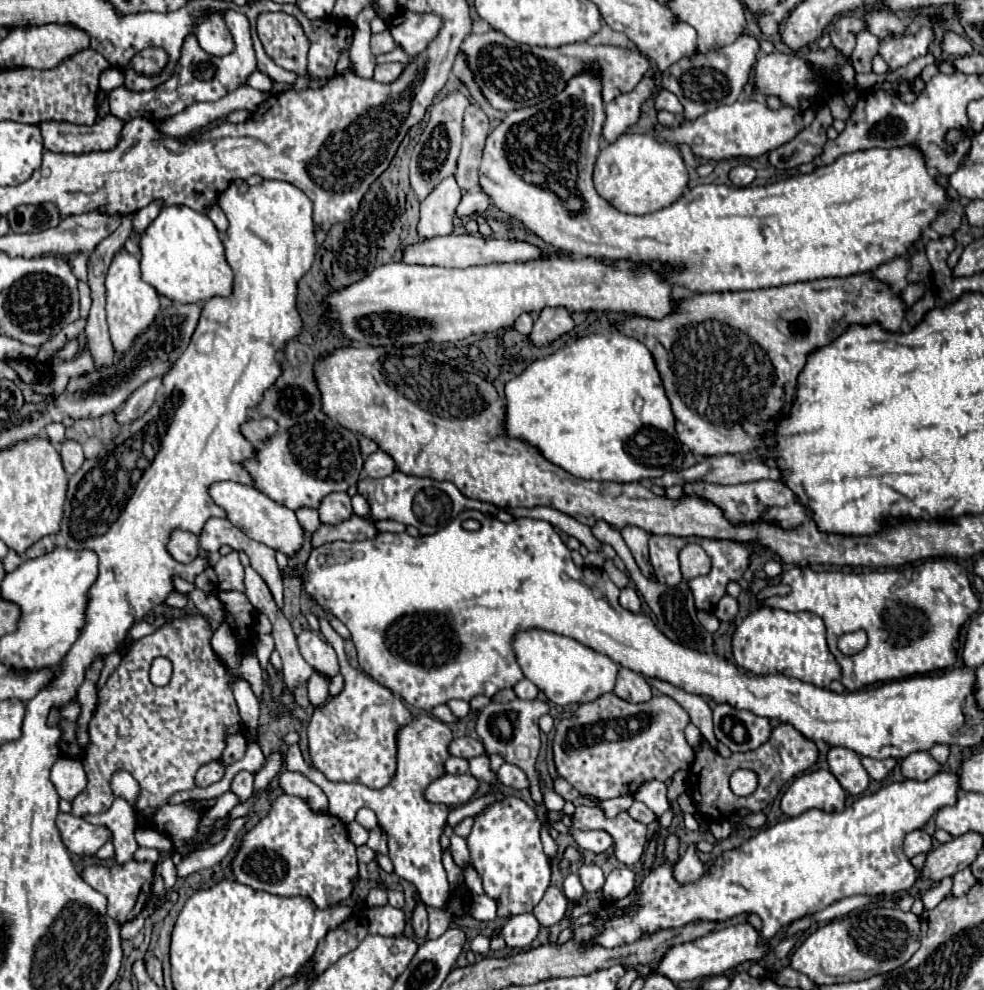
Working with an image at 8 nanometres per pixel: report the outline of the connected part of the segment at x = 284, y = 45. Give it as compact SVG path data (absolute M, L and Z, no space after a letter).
M261 13L257 19L257 35L267 55L283 69L307 75L309 39L293 15Z

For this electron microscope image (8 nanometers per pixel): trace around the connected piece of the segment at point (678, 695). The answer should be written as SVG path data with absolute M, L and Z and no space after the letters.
M649 679L649 683L653 687L657 687L661 693L673 697L677 703L681 703L681 707L685 707L685 711L691 715L691 723L695 727L699 727L701 735L705 737L705 741L717 749L717 739L713 735L713 723L711 723L711 707L709 703L701 697L701 695L691 695L691 693L685 693L683 689L671 685L671 683L665 683L665 681L659 681L659 679Z

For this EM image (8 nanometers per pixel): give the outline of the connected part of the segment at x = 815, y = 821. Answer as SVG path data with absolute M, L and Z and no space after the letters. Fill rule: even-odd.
M939 771L923 783L903 781L883 787L873 795L863 795L841 813L825 813L819 809L811 809L795 819L787 819L759 831L755 837L747 839L739 849L725 851L715 861L705 863L707 873L695 883L679 883L673 877L673 867L679 861L679 837L675 833L669 833L665 837L663 863L649 869L643 875L643 881L633 889L635 893L641 893L639 897L627 907L621 907L607 917L601 917L599 909L591 911L591 921L603 919L603 925L601 931L589 943L613 949L635 943L641 937L649 937L661 929L677 929L697 921L723 923L741 913L757 913L763 919L763 937L771 939L785 925L803 919L805 915L817 913L845 897L909 891L921 879L921 871L915 869L907 855L901 851L901 841L907 833L923 827L931 819L931 815L937 813L941 807L953 805L957 801L957 791L957 777L953 773ZM627 909L635 909L633 915L625 915Z

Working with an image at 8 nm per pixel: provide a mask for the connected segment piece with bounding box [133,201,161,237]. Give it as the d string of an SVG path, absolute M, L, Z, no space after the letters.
M153 201L151 205L147 205L145 209L141 209L135 217L133 217L133 233L137 237L141 237L141 231L145 231L145 227L149 227L149 223L153 223L153 219L157 217L161 209L161 203L159 201Z

